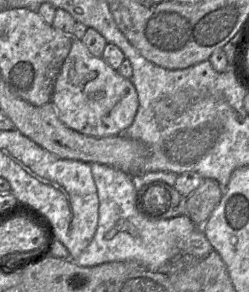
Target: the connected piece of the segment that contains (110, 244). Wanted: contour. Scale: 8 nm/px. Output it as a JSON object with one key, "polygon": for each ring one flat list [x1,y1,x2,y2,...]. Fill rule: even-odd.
{"polygon":[[100,163,89,164,98,193,99,218,97,229,91,243,75,260,79,266,91,267,108,262,135,261,152,272,161,272,162,268,177,257,189,256,197,260,202,260,214,250,203,232,203,226,196,225,187,215,156,220,142,214,136,207,137,191,132,175,110,165]]}

